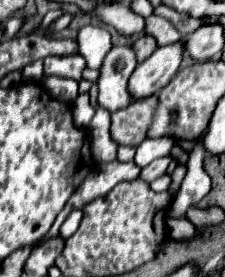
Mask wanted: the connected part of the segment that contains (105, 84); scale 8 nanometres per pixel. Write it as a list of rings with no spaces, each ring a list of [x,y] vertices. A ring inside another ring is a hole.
[[[118,45],[112,47],[110,53],[104,57],[98,77],[98,105],[108,109],[110,113],[128,107],[128,77],[136,67],[136,59],[132,55],[132,47]]]

